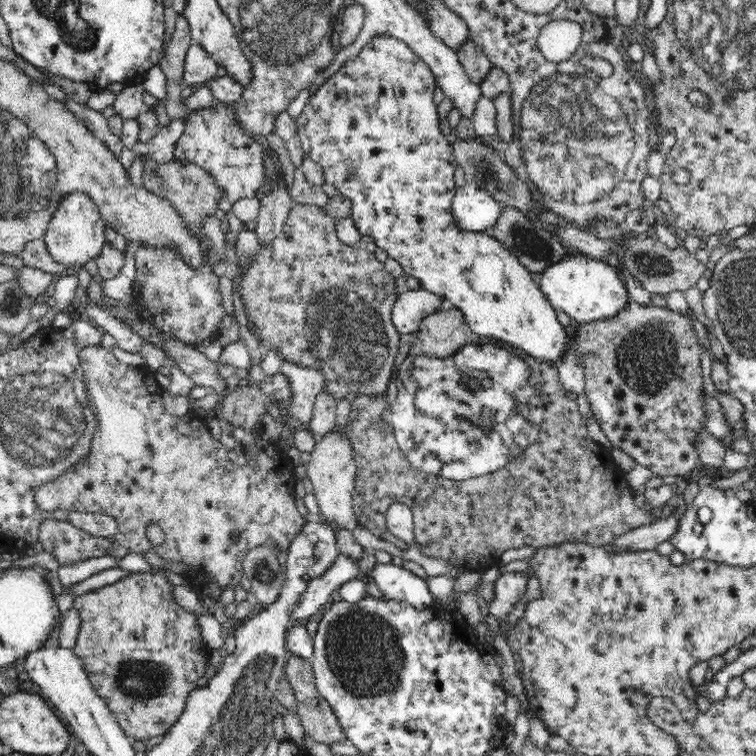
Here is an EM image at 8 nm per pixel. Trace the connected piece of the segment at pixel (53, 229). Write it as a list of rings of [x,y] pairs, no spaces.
[[[76,192],[68,195],[65,202],[56,210],[52,222],[45,230],[44,243],[50,253],[50,257],[58,264],[66,267],[82,267],[90,260],[96,260],[103,252],[105,238],[105,223],[102,221],[98,207],[94,205],[89,195]]]

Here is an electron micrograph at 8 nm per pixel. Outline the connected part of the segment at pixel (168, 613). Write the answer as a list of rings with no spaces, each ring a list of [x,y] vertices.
[[[155,568],[155,571],[145,573],[130,573],[126,578],[122,578],[118,582],[103,586],[99,589],[88,591],[76,597],[73,600],[73,607],[79,612],[80,632],[78,638],[74,642],[74,654],[81,660],[81,666],[84,673],[88,676],[88,681],[92,684],[94,691],[98,697],[104,700],[108,709],[116,716],[124,732],[128,737],[132,737],[138,741],[147,740],[155,736],[164,736],[169,728],[178,721],[178,718],[184,713],[187,706],[188,698],[194,690],[197,690],[198,680],[206,676],[207,668],[207,648],[201,637],[201,628],[197,623],[194,613],[188,612],[183,606],[180,606],[171,593],[172,584],[168,583],[164,576],[168,570],[163,568]]]

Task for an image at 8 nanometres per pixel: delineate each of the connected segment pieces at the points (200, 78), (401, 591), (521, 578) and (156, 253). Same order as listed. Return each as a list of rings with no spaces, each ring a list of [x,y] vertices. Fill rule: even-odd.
[[[195,42],[188,48],[183,69],[184,85],[194,85],[218,76],[220,67],[204,48]]]
[[[377,562],[371,577],[389,600],[408,602],[418,610],[427,608],[433,602],[433,594],[428,589],[426,580],[403,566]]]
[[[524,571],[502,573],[494,582],[494,600],[487,604],[492,621],[506,622],[508,613],[517,600],[522,600],[528,586]]]
[[[140,245],[136,251],[135,295],[145,305],[143,313],[161,332],[182,343],[197,345],[218,336],[220,322],[227,315],[218,291],[220,273],[210,263],[190,269],[172,248]]]

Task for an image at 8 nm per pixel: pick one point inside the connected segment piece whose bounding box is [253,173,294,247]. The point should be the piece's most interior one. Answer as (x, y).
(274, 210)

